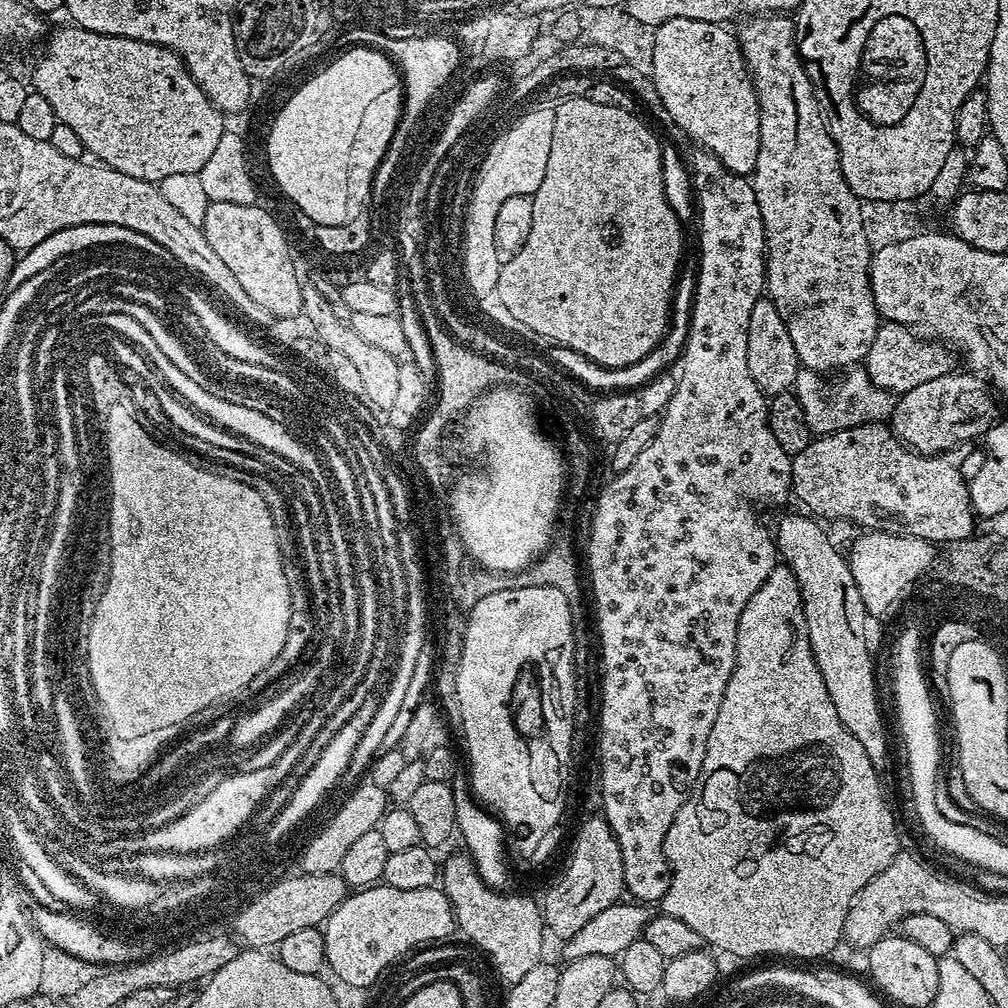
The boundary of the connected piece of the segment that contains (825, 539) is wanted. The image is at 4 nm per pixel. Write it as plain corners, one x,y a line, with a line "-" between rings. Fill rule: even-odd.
803,515
784,516
777,522
774,527
776,551
800,587
810,650
822,674
822,682
826,682
830,702
834,702
842,726
858,738
870,762
876,769
884,770
888,764
888,728
884,725
880,696
876,693
876,668
872,665
868,632
864,629
866,613
862,594
854,582
845,553
832,545
831,538
811,515

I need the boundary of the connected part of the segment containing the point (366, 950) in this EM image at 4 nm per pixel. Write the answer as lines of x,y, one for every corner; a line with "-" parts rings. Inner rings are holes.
379,883
371,888
353,891
337,908
331,912
322,925
327,967
341,980
341,985
357,989
378,974
385,974
388,967
399,956
407,954
419,944
432,944
435,940
444,940
451,932
457,931
456,916
452,913
452,904
444,893
443,887
433,886
422,890
394,890
386,883

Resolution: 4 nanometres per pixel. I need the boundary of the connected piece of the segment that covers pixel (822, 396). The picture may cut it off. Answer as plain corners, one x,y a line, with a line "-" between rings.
805,368
796,376
792,391
803,408
806,424
814,436
834,433
854,425
883,423
892,415
896,401
893,393
874,386
864,369
852,368
841,376
843,376
841,380
830,386
825,377

